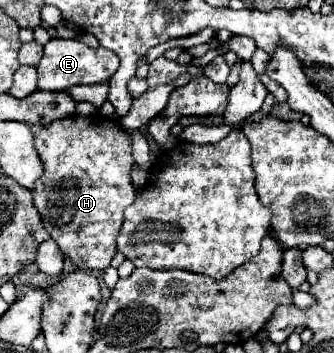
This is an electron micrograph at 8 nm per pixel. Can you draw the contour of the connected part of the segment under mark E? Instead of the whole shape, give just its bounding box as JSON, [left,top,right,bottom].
[38,39,118,91]

